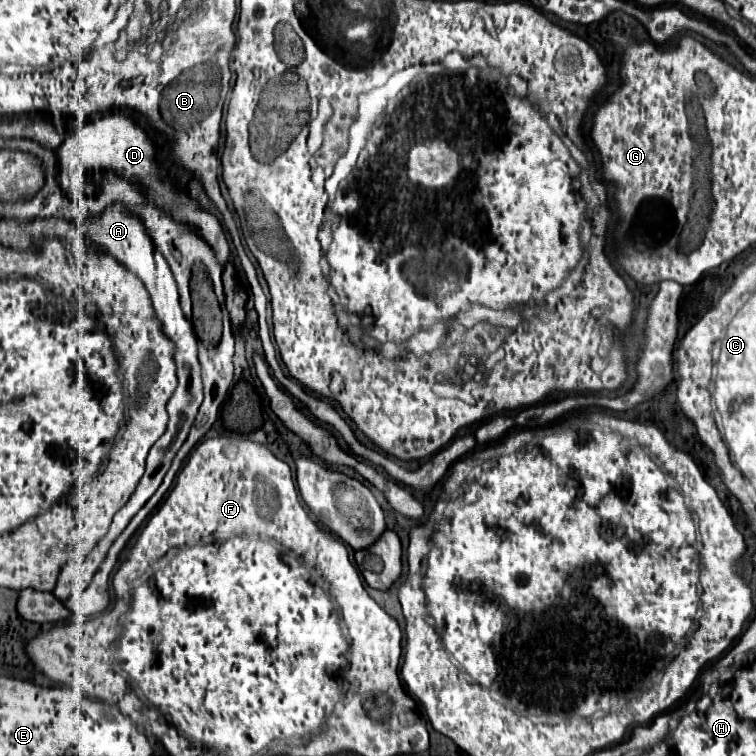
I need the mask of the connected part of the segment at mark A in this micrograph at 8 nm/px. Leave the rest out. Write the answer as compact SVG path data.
M114 205L110 209L106 209L102 213L102 217L90 219L90 239L94 245L98 245L98 249L106 249L106 253L110 253L110 257L114 257L116 261L122 261L122 265L126 265L126 269L132 269L132 273L146 285L146 291L150 293L150 301L154 305L154 315L158 317L158 321L162 321L162 331L166 333L166 337L170 337L170 341L174 341L174 363L176 363L176 373L178 373L178 387L172 393L166 411L170 413L170 421L166 427L166 433L154 443L154 449L150 449L148 461L146 461L146 473L142 477L142 481L138 483L134 495L130 497L130 501L114 515L114 521L110 525L108 535L96 545L96 549L90 553L90 557L84 561L86 565L86 573L84 573L84 585L88 585L94 577L94 573L98 571L98 565L102 565L102 561L106 559L106 553L110 549L110 545L118 539L118 533L122 533L122 529L126 529L126 525L130 523L130 517L134 517L134 513L138 513L138 509L142 509L142 505L156 493L156 489L160 487L172 459L176 457L178 449L182 447L182 443L188 437L188 431L196 419L198 407L202 403L202 381L200 381L200 363L198 363L198 339L192 331L192 325L188 323L188 319L184 317L182 309L180 309L180 301L178 301L178 289L176 289L176 281L172 277L170 267L166 265L166 259L156 251L154 243L150 241L142 221L138 217L134 217L124 205Z

